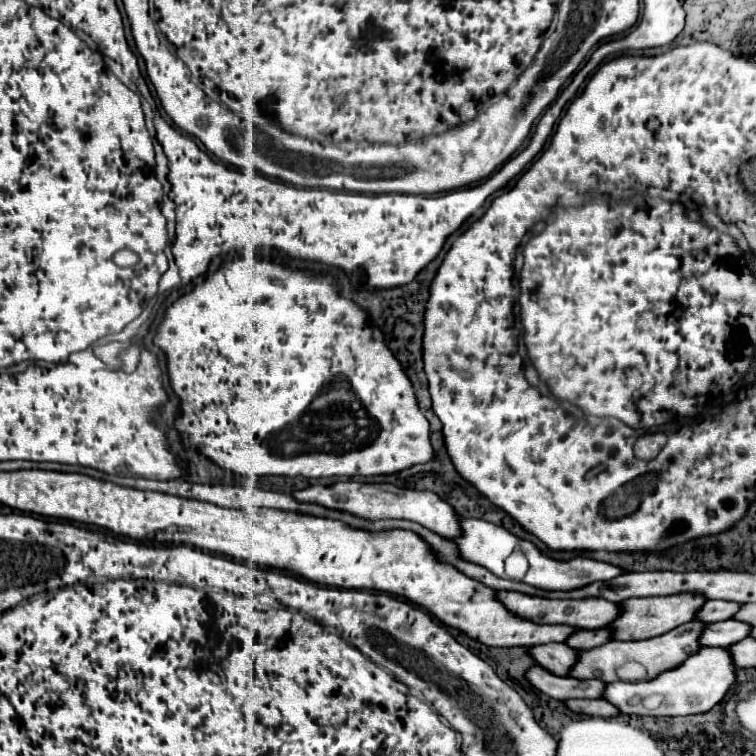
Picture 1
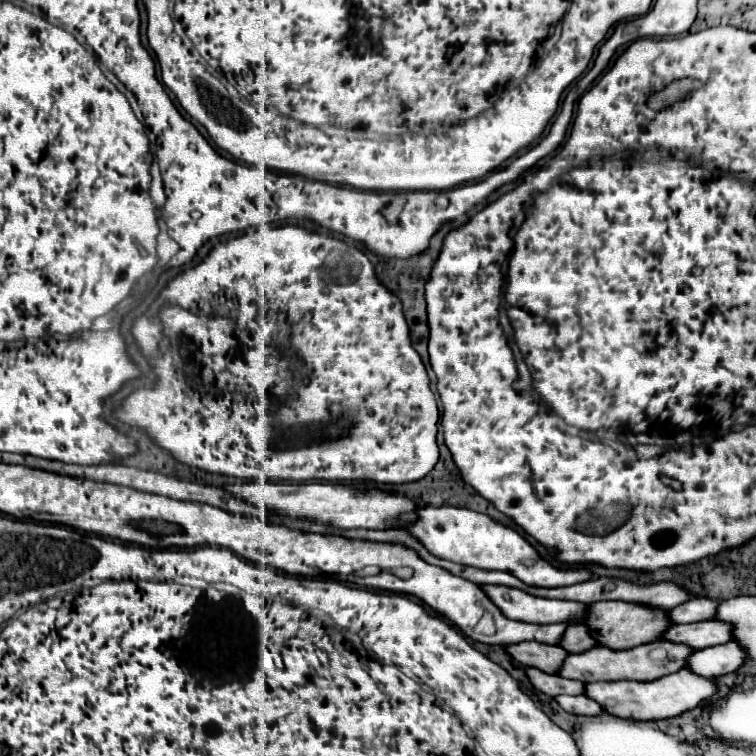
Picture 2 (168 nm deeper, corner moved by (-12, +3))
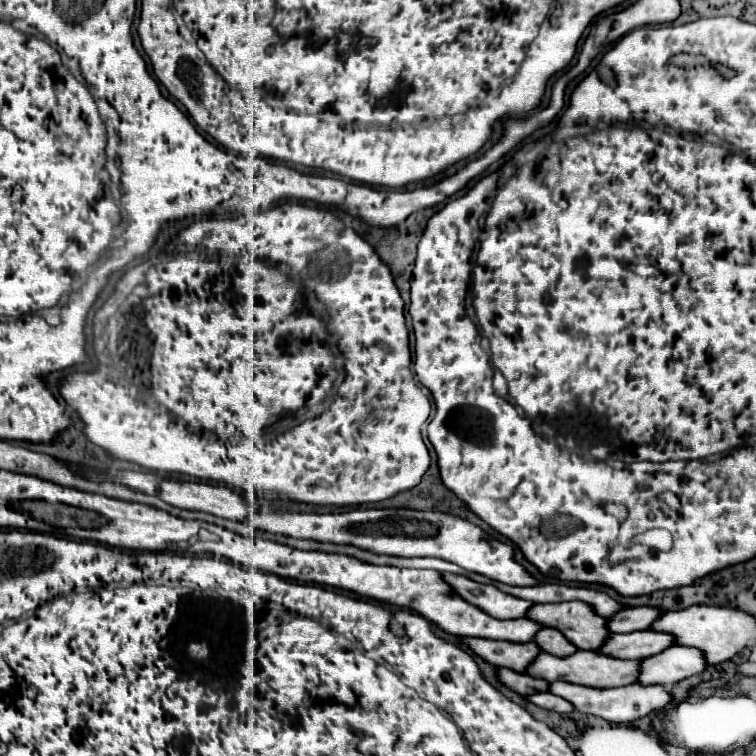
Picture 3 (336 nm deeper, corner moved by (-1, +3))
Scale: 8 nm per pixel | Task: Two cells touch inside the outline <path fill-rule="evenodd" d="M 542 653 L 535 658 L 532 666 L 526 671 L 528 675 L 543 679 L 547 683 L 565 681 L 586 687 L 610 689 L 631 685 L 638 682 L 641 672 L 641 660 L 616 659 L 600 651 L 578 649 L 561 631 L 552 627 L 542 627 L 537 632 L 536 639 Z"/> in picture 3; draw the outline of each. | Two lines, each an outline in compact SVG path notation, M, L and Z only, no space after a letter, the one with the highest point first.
M542 627L537 632L534 641L539 644L542 652L556 655L557 657L567 657L578 651L578 647L573 645L569 638L565 637L561 631L552 627Z
M578 649L573 655L568 655L567 657L557 657L556 655L542 652L535 658L532 666L529 666L526 672L528 675L543 679L549 684L555 681L565 681L566 683L575 683L586 687L610 689L638 682L641 672L641 660L616 659L615 656L605 655L605 653L600 653L600 651L584 649Z

